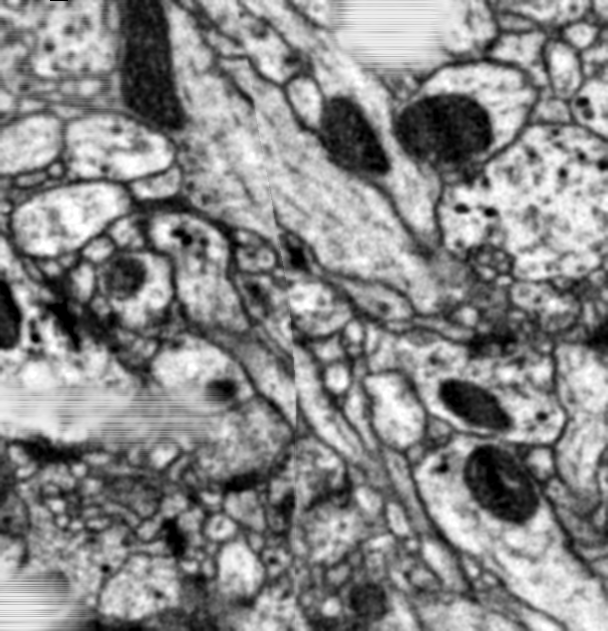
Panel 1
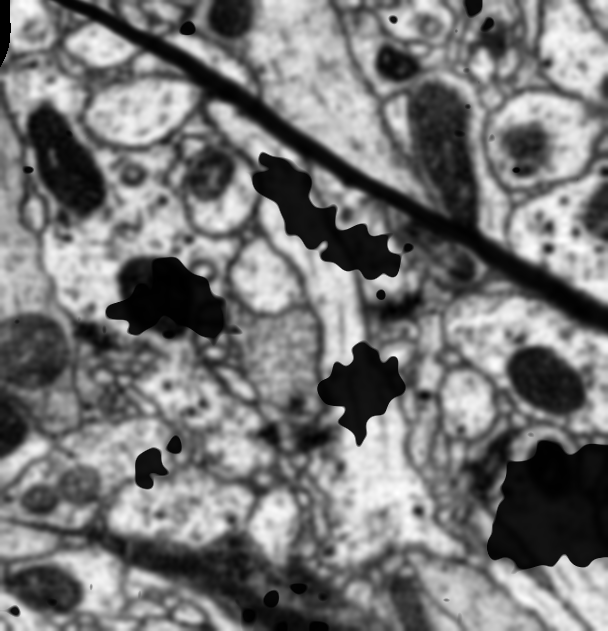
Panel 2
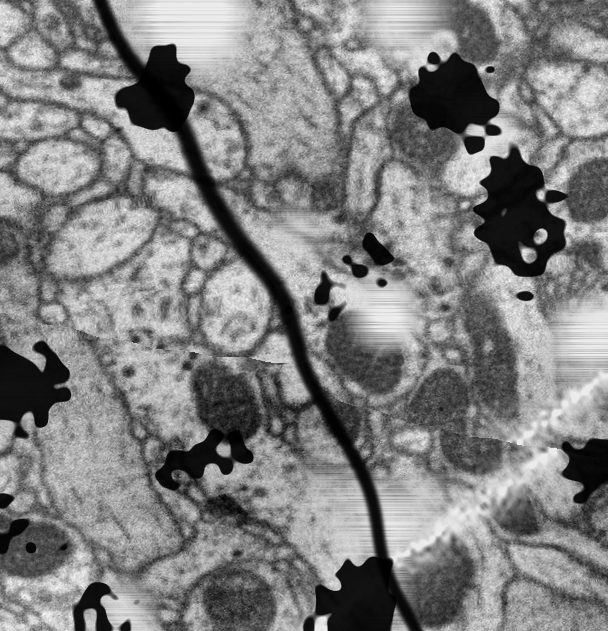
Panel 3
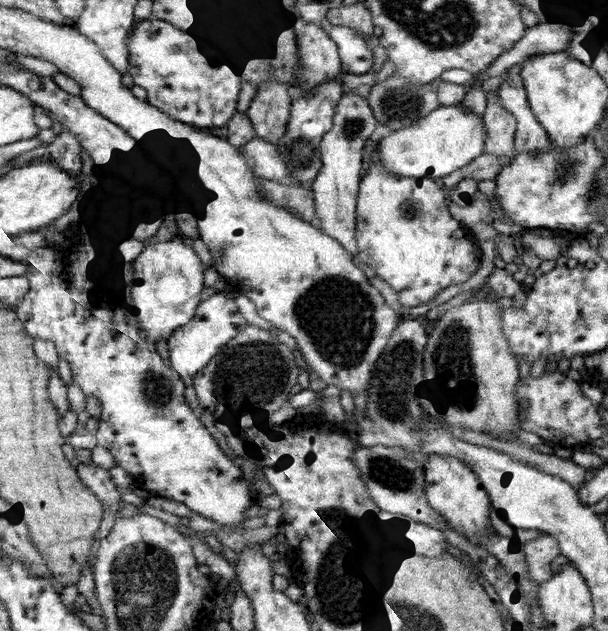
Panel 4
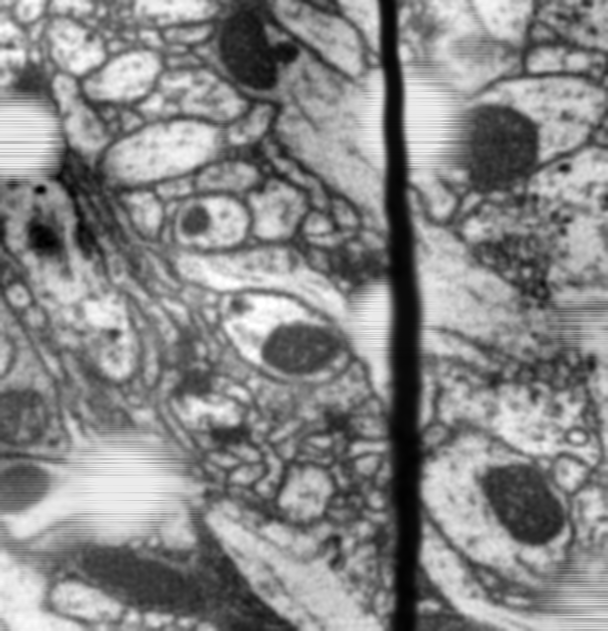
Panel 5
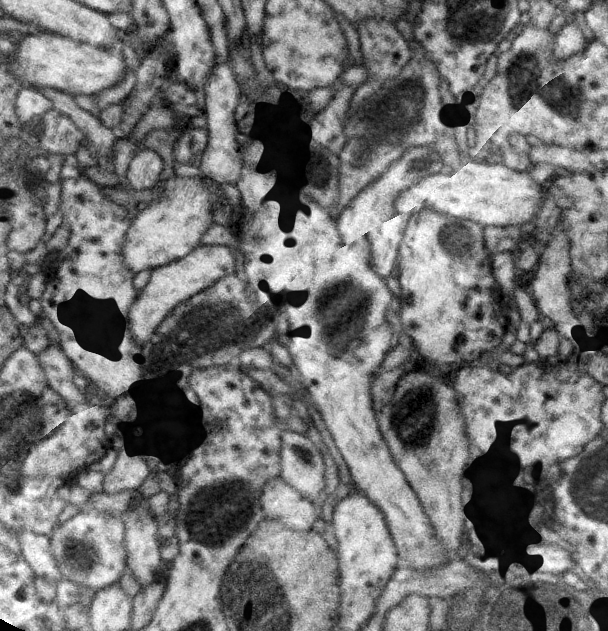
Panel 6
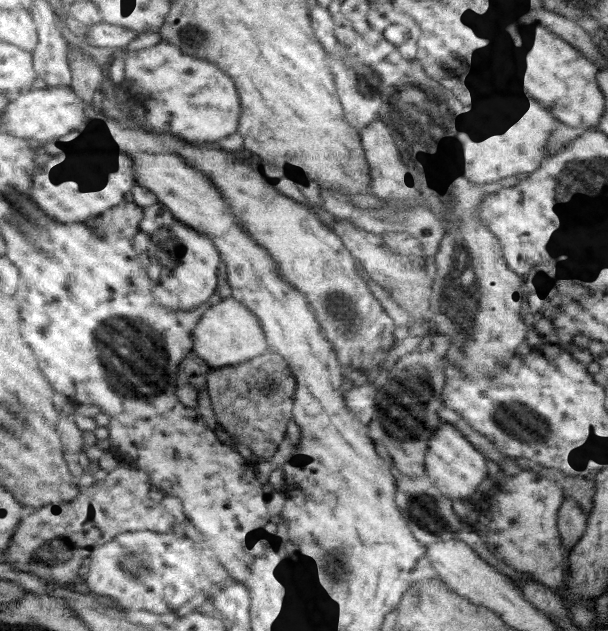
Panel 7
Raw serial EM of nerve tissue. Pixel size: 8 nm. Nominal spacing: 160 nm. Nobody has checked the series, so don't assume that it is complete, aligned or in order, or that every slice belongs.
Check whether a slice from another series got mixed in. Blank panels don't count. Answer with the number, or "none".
none

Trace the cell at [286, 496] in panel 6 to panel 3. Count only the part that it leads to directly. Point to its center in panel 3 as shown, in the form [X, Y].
[559, 571]

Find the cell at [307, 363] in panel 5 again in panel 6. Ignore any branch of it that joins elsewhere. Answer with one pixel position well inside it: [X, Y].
[178, 282]

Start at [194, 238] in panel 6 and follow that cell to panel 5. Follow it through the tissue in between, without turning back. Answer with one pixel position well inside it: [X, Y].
[218, 222]

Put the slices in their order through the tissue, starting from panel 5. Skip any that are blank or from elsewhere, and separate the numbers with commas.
5, 1, 2, 7, 3, 4, 6

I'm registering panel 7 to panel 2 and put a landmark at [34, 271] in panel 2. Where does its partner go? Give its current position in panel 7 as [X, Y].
[8, 336]

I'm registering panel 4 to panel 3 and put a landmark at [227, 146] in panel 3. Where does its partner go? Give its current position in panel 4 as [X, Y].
[217, 94]

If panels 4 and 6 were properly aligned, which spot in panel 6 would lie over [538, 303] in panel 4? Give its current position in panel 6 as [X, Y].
[525, 386]

